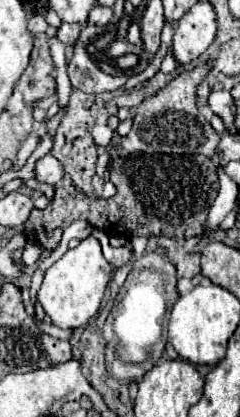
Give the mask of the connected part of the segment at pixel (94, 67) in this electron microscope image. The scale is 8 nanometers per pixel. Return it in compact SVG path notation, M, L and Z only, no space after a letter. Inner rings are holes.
M77 39L75 43L75 51L71 61L67 63L67 73L71 79L71 85L75 89L81 89L85 93L103 93L103 91L115 91L119 87L123 87L127 75L109 75L105 73L97 61L87 61L89 53L81 53L87 51L87 47L79 45L81 39Z

